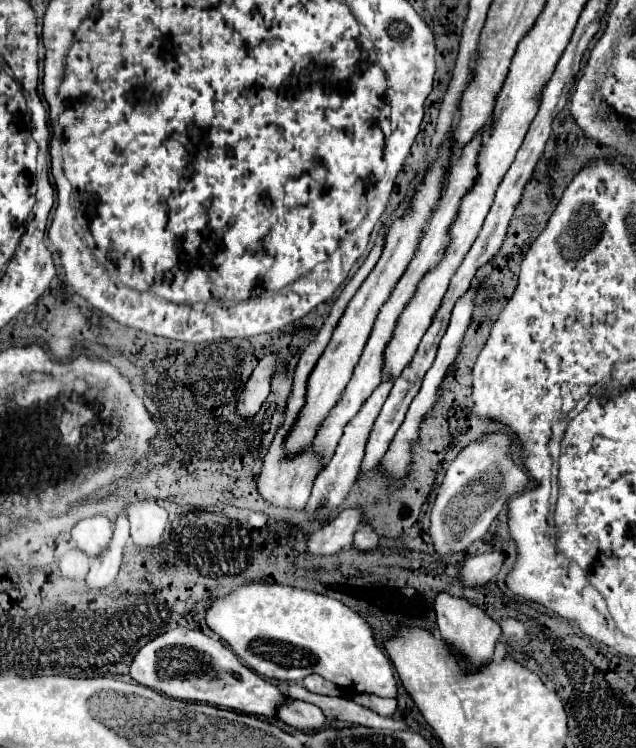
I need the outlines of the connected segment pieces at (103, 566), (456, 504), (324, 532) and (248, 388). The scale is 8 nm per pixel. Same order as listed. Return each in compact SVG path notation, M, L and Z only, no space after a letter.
M124 514L118 516L118 520L114 522L114 538L110 548L106 550L106 554L102 554L100 558L96 558L92 562L92 568L86 576L86 586L90 590L102 590L106 586L110 586L120 570L120 562L122 562L122 550L124 544L130 538L130 530L128 530L128 518Z
M496 430L464 448L450 464L430 514L430 538L434 542L434 552L438 556L466 552L488 532L500 508L504 508L510 496L522 492L526 482L528 474L516 462L512 440L506 430Z
M342 510L328 524L324 524L318 532L314 532L308 540L306 552L310 556L332 556L338 550L352 544L352 536L360 524L358 510Z
M272 356L264 358L256 366L256 370L248 378L248 382L244 384L244 390L236 402L236 414L240 414L240 418L254 418L256 412L262 408L262 404L270 392L272 368L274 368L274 358Z

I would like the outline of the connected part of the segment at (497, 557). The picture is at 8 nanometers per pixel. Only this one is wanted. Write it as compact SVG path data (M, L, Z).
M486 552L486 554L468 558L460 568L460 576L458 576L460 584L464 588L484 586L498 574L502 560L504 560L504 556L500 552Z

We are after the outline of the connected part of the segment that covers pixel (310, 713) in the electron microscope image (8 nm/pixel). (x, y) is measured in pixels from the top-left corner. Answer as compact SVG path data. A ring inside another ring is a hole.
M292 700L288 706L282 706L278 710L278 718L300 732L322 730L328 724L326 716L314 704L306 704L298 700Z

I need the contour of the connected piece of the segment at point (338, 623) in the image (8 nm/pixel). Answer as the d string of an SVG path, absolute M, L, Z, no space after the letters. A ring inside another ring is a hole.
M246 584L236 592L214 600L206 612L206 622L230 644L232 652L246 666L264 678L276 678L280 682L302 682L308 674L316 672L348 692L366 692L386 698L398 696L398 682L392 674L392 660L386 654L382 642L376 638L374 628L360 612L354 612L334 598L282 584Z

